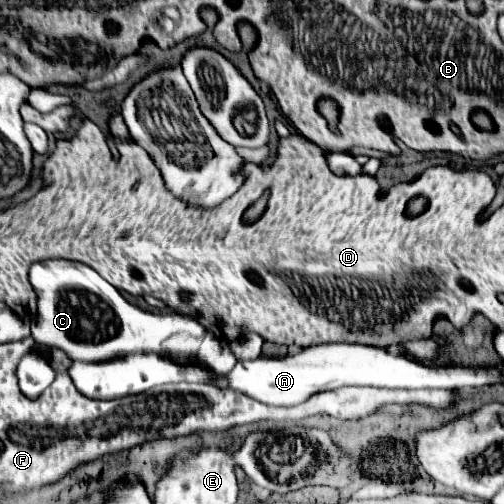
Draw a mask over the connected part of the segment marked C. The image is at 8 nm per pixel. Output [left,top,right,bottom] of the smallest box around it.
[29,259,237,379]

